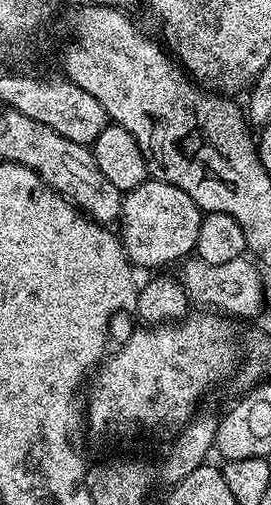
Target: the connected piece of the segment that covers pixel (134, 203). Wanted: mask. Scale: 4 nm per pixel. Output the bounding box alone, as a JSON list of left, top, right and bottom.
[119,179,202,271]

